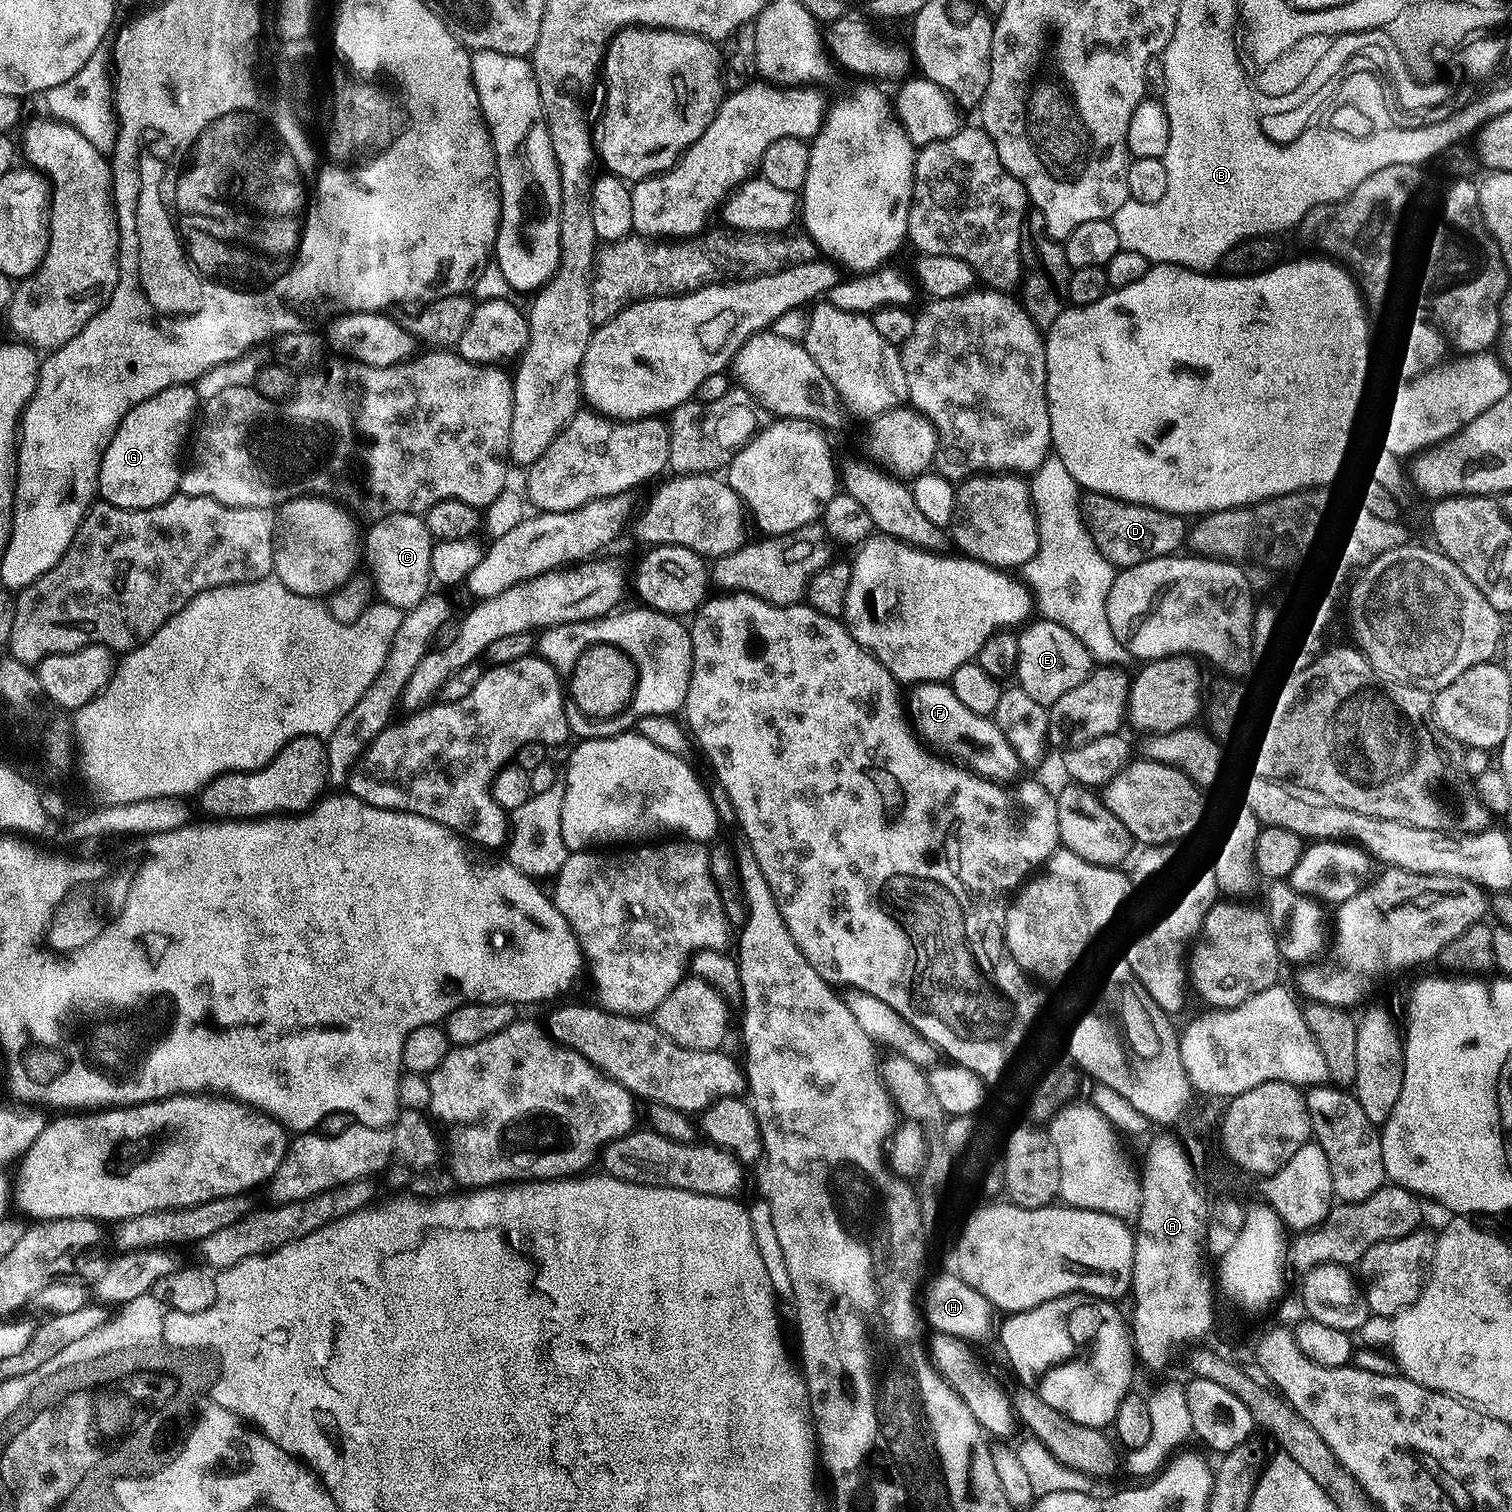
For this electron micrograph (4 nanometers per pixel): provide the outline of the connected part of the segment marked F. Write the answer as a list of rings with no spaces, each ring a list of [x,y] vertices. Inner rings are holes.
[[[951,683],[918,684],[909,692],[912,693],[909,696],[907,693],[906,696],[906,712],[910,723],[933,749],[947,754],[953,761],[967,766],[971,771],[997,782],[1012,782],[1021,775],[1019,772],[1022,757],[1013,750],[1010,742],[1006,742],[1006,734],[998,730],[995,720],[969,710],[954,695]]]

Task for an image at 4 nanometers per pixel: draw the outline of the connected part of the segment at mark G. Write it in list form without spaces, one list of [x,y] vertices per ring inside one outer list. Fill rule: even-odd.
[[[176,384],[172,388],[164,388],[158,394],[146,398],[146,402],[134,405],[126,414],[126,418],[122,418],[110,446],[106,446],[104,451],[100,463],[99,499],[103,503],[113,504],[119,508],[153,508],[177,495],[182,471],[180,447],[187,436],[189,439],[190,429],[193,427],[192,415],[195,412],[197,415],[198,397],[192,384]]]

